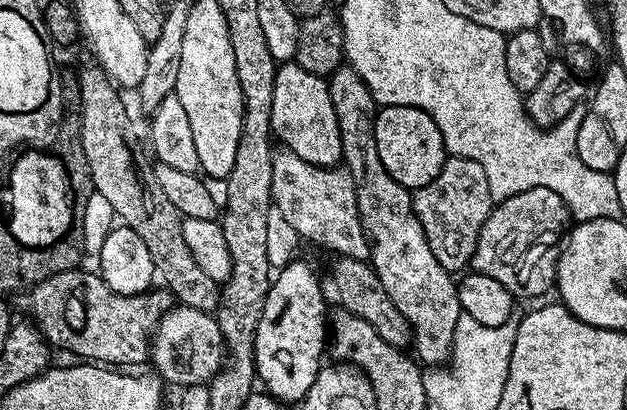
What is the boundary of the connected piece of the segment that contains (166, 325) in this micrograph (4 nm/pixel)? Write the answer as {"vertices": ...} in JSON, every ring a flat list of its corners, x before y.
{"vertices":[[177,304,159,320,151,339,151,366,168,385,170,382,176,388,204,386,223,369,224,364,225,341,213,314]]}

